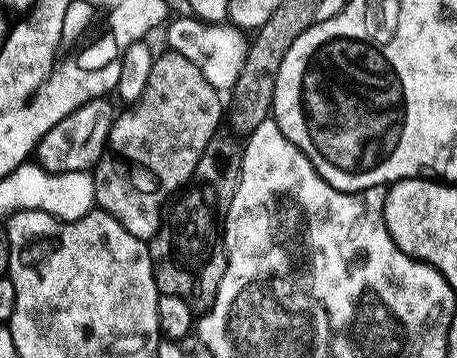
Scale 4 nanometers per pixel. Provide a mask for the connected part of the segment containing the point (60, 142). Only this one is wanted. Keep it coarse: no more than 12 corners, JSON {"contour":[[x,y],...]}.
{"contour":[[91,99],[37,142],[50,175],[88,172],[109,142],[115,110]]}

